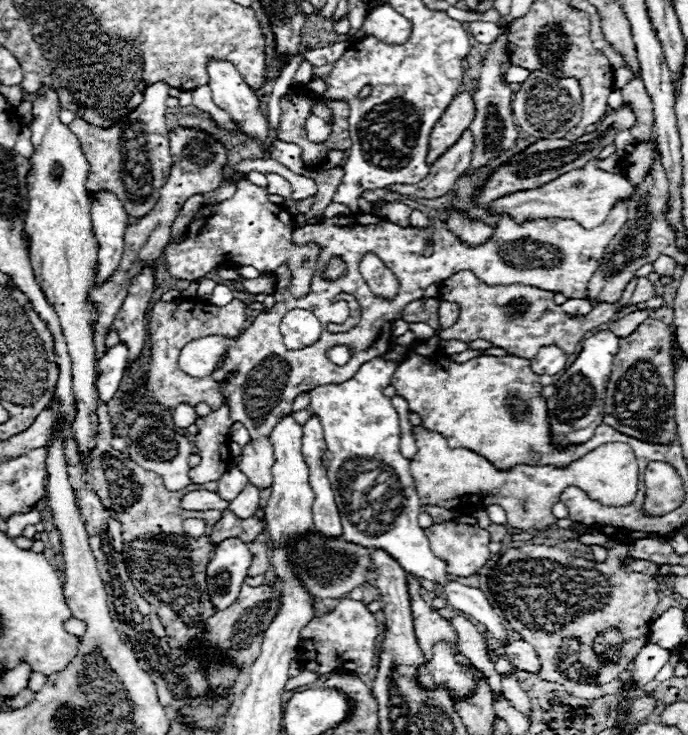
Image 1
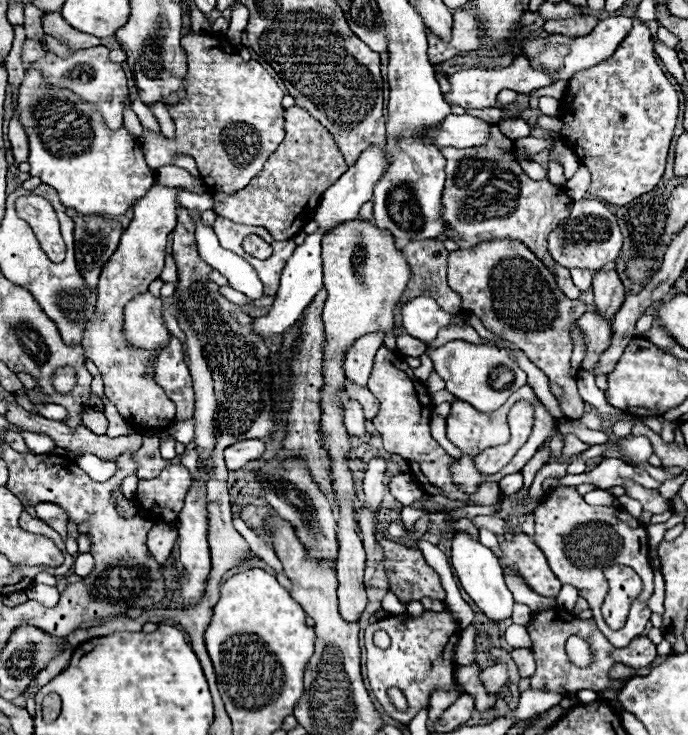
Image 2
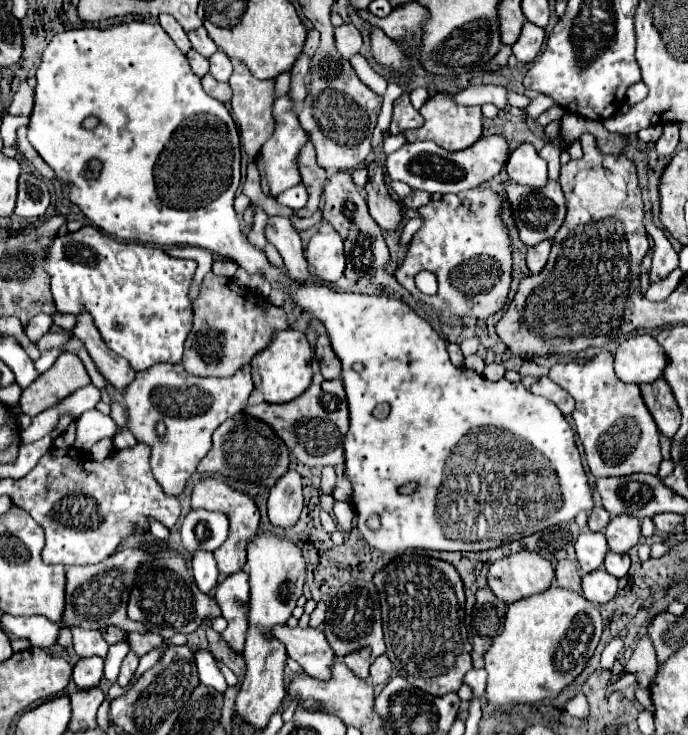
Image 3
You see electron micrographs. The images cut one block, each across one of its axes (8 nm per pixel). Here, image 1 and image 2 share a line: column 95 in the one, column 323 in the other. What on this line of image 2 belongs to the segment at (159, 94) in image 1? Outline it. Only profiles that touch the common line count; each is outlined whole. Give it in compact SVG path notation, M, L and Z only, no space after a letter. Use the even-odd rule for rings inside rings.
M286 108L286 136L280 144L280 148L268 158L268 162L264 164L264 172L260 176L256 176L256 180L252 180L252 184L248 184L248 188L244 188L242 192L236 192L232 196L224 196L220 192L214 192L214 212L218 216L224 216L232 222L240 222L240 224L252 224L252 226L264 226L268 228L268 232L274 236L274 240L288 240L292 236L296 236L302 226L308 222L308 214L312 214L320 202L320 196L326 188L330 188L330 184L334 184L342 172L348 168L342 152L336 146L334 136L316 120L308 114L308 110L304 108Z

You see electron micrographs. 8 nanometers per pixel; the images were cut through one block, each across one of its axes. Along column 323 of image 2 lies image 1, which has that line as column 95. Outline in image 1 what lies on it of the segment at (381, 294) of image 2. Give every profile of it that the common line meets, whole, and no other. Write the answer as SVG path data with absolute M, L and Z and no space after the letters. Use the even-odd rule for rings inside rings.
M40 88L36 94L30 96L34 108L32 108L32 122L28 124L32 132L32 146L34 154L30 158L30 172L28 172L28 212L26 212L26 232L30 236L30 262L34 266L36 282L40 284L42 292L46 294L46 300L56 310L62 332L72 356L74 366L74 394L78 412L74 418L74 440L78 442L80 452L88 458L90 450L94 448L94 436L96 436L96 406L98 406L98 390L94 386L96 376L96 364L94 364L94 340L92 340L92 322L96 320L94 306L88 304L86 296L94 288L94 268L96 268L96 238L92 232L90 222L90 196L84 188L90 172L90 164L82 152L80 140L76 134L68 130L66 124L60 122L60 98L52 88Z

